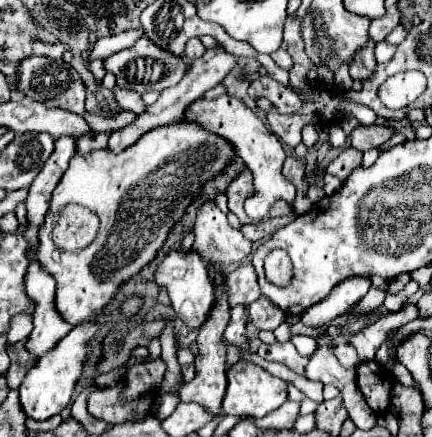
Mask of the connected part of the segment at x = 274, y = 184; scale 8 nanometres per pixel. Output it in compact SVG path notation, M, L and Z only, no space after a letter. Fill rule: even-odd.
M221 94L213 100L199 98L199 100L191 102L185 110L185 116L189 116L193 122L205 126L209 132L225 138L233 146L235 154L247 164L247 168L251 168L251 172L253 172L253 196L249 196L245 200L245 212L249 214L249 218L255 222L265 219L268 216L269 208L277 200L285 200L293 206L297 190L281 174L281 168L285 162L283 146L281 146L279 138L257 118L257 114L253 110L249 110L241 100L237 100L229 94Z

